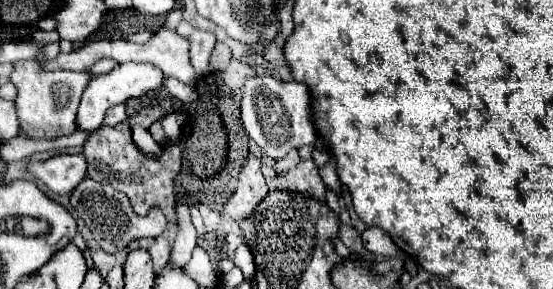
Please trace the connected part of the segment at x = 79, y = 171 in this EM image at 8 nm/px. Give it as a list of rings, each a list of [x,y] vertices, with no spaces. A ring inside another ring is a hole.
[[[55,155],[47,161],[33,161],[29,173],[41,179],[51,191],[65,195],[87,177],[87,159],[83,155]]]

